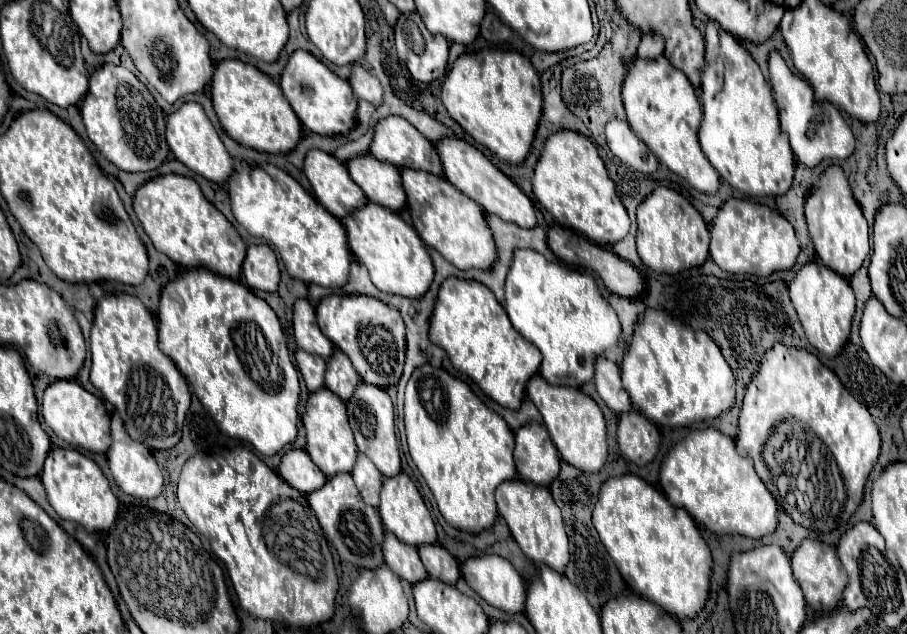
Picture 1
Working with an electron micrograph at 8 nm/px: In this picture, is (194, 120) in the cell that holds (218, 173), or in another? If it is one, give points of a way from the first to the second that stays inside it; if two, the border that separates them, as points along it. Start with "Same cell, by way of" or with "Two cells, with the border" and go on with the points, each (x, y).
Same cell, by way of (211, 174), (195, 137)

